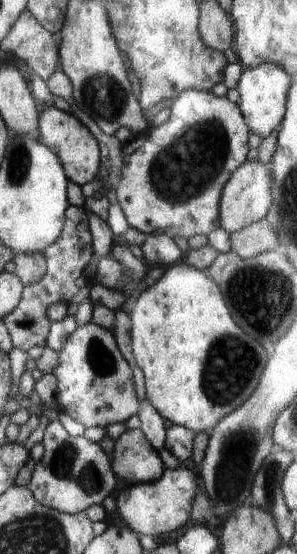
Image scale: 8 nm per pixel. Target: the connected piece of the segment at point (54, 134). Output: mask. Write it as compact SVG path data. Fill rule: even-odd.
M53 104L48 105L38 116L38 131L40 132L40 140L43 144L50 148L55 156L61 161L63 172L71 182L83 186L91 182L101 166L101 150L97 140L91 136L91 132L77 120L73 118L73 114L65 114Z

